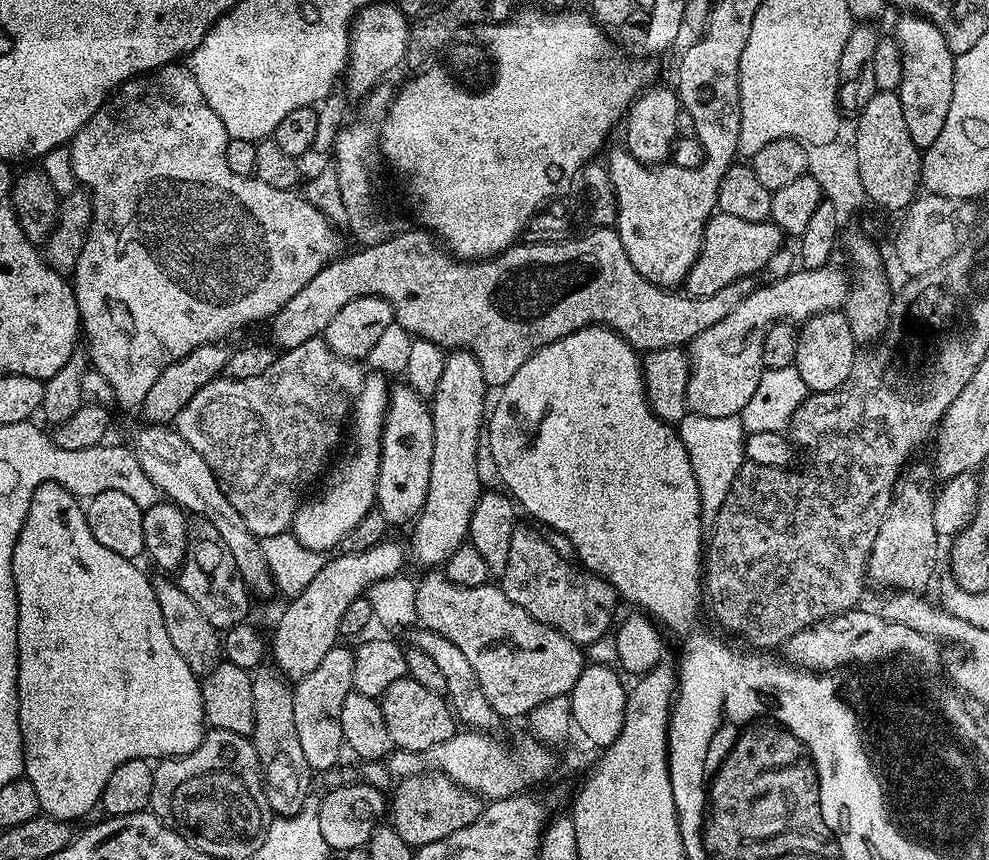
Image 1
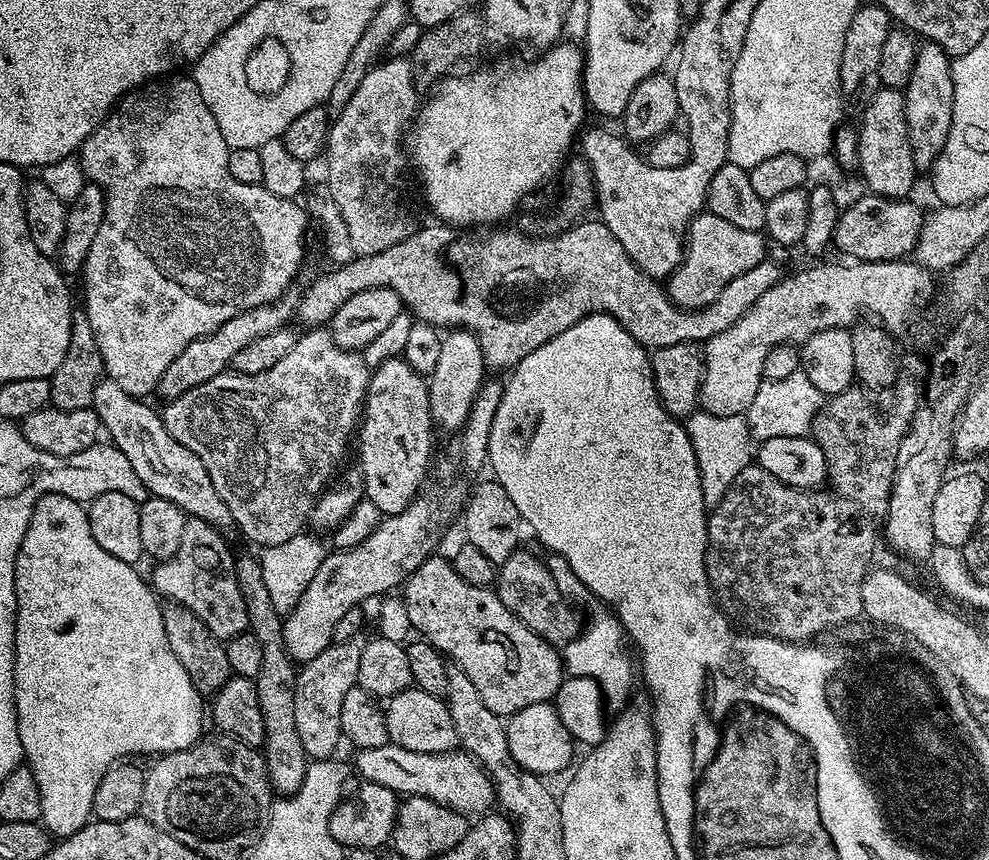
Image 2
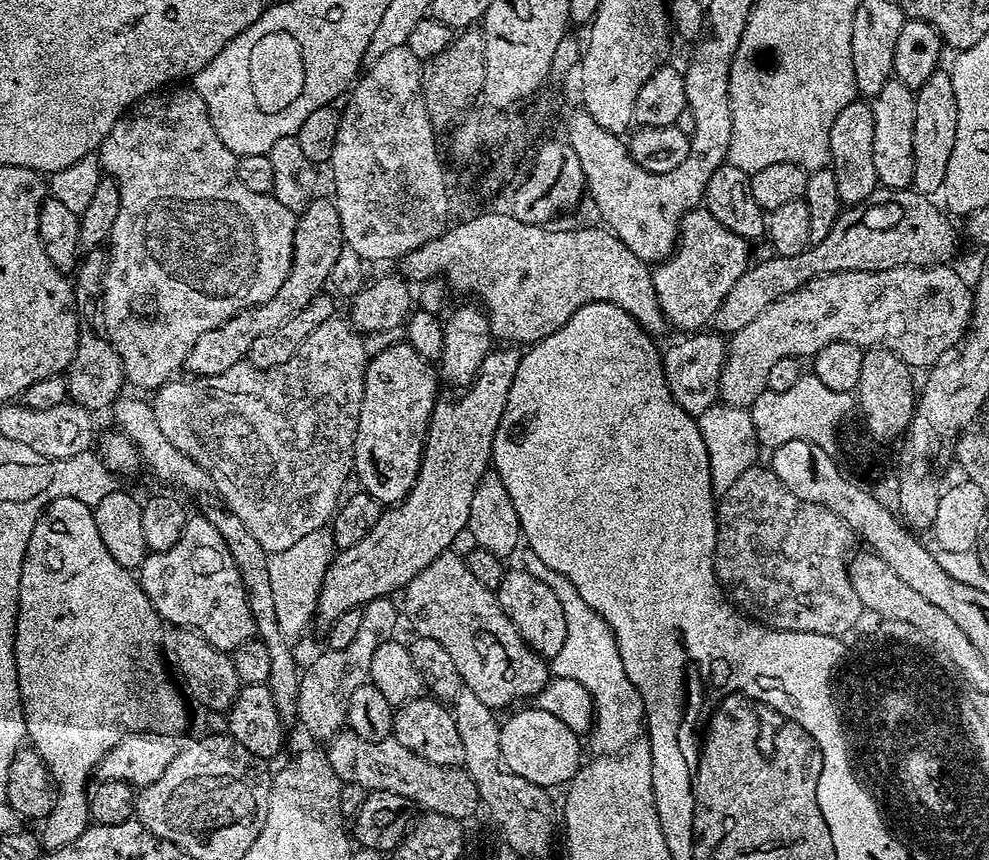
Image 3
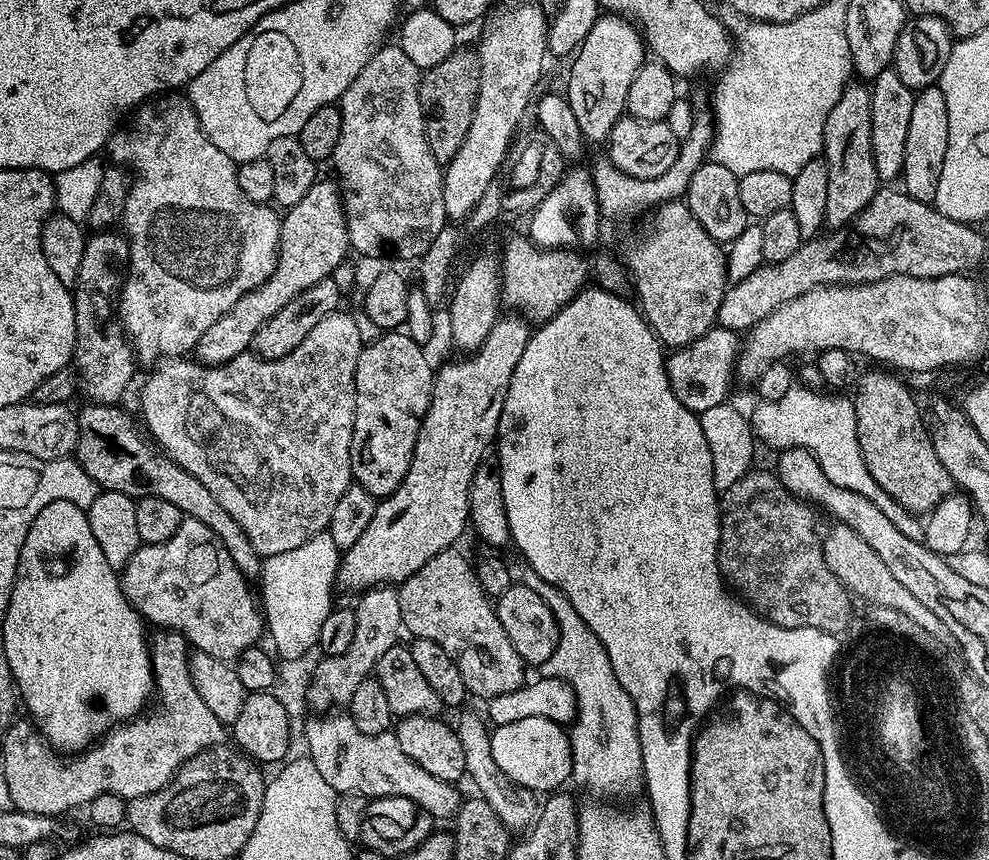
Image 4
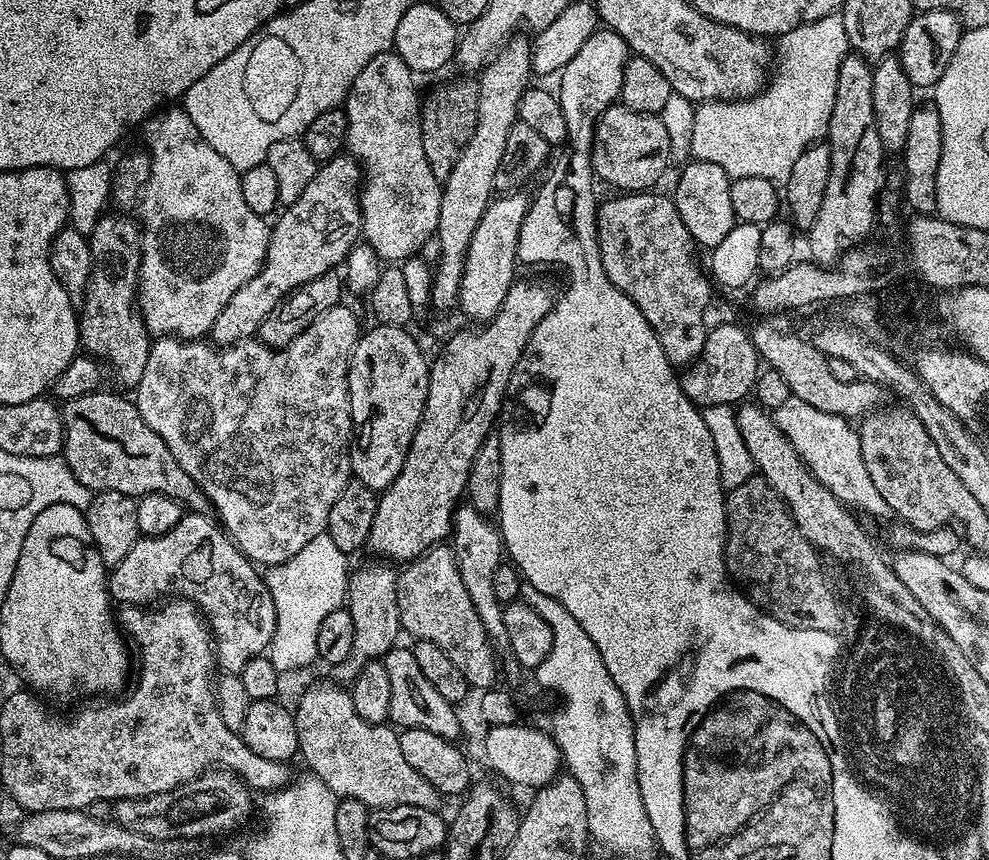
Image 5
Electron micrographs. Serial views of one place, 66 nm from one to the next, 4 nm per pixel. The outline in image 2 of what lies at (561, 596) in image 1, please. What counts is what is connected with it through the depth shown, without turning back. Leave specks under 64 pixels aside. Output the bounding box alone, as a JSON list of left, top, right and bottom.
[494,550,582,646]

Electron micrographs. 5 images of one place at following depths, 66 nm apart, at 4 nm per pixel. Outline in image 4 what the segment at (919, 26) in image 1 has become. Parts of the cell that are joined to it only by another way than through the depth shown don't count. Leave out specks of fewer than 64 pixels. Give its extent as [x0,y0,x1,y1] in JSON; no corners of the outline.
[902,86,950,204]

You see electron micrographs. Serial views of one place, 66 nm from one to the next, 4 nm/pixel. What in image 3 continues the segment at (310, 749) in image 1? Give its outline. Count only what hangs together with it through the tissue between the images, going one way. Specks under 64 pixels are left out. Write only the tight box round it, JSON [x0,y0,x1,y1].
[295,598,398,742]

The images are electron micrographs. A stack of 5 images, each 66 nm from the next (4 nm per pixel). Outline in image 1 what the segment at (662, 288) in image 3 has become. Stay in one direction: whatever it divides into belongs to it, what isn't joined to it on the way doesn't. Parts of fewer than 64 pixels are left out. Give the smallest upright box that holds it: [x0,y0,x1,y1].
[686,211,786,296]

